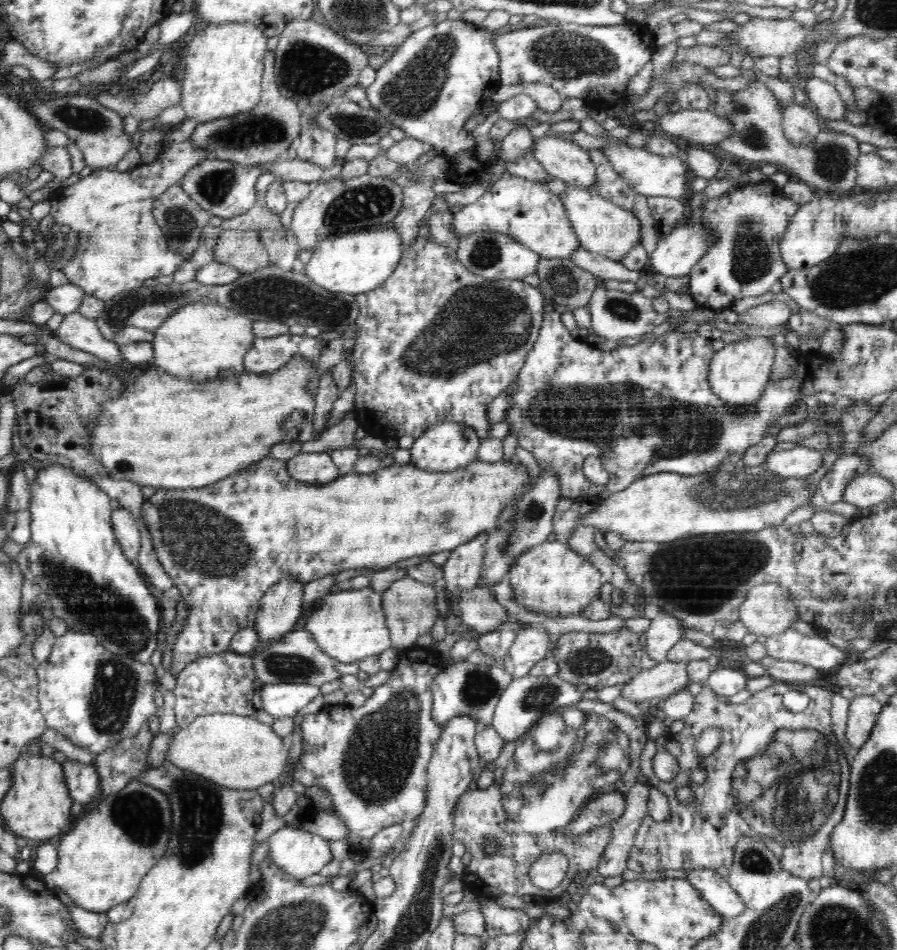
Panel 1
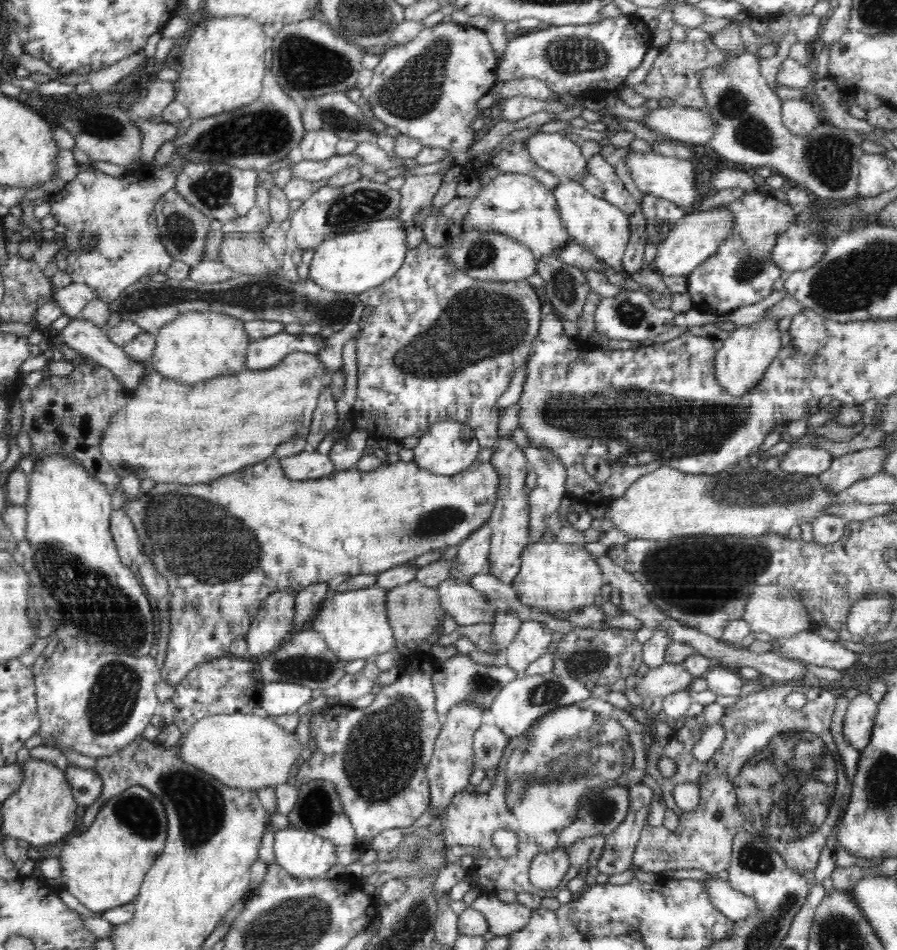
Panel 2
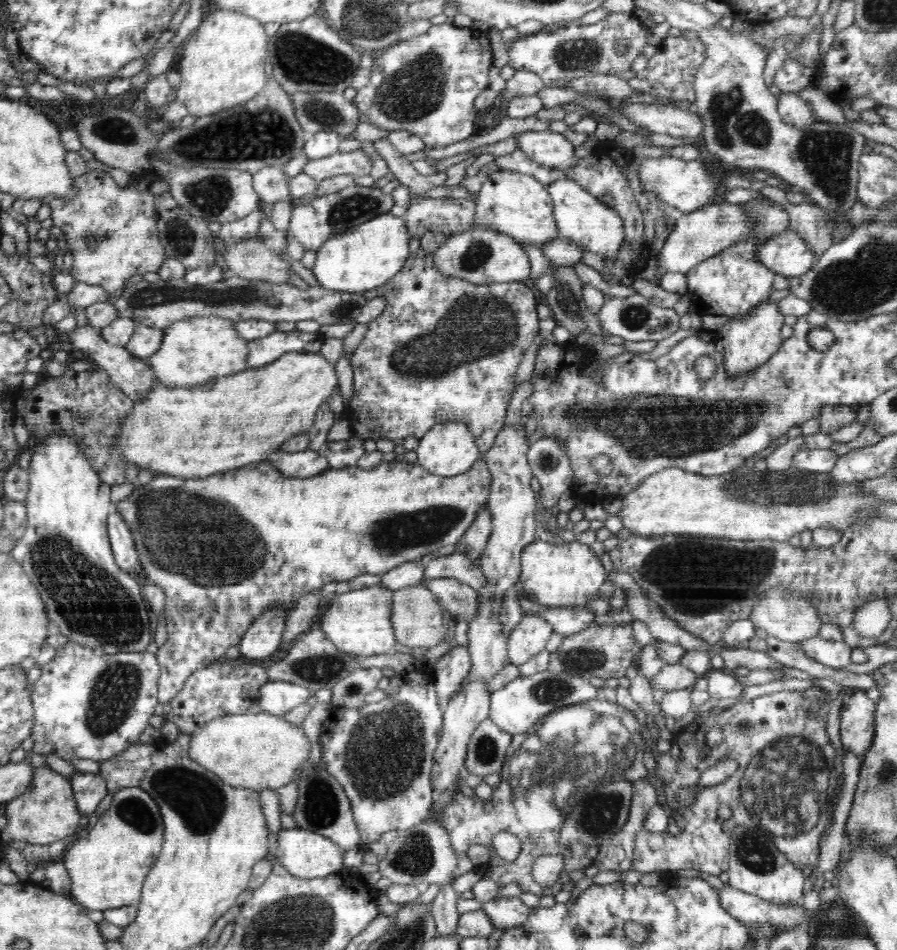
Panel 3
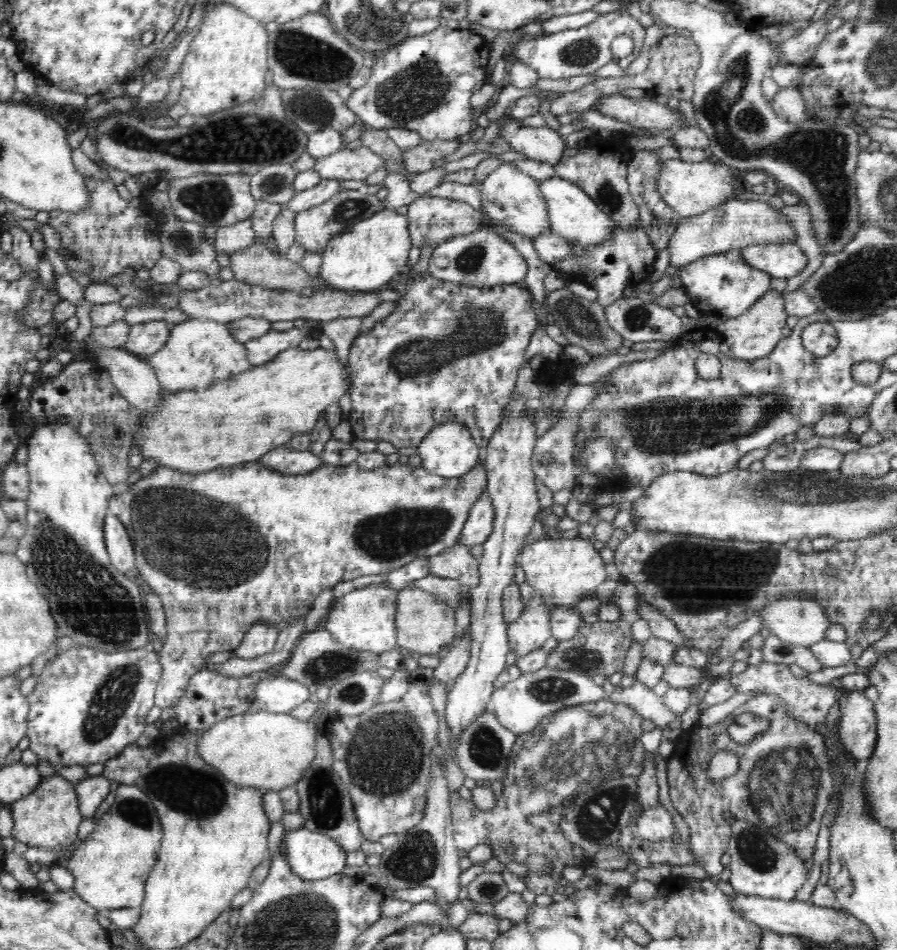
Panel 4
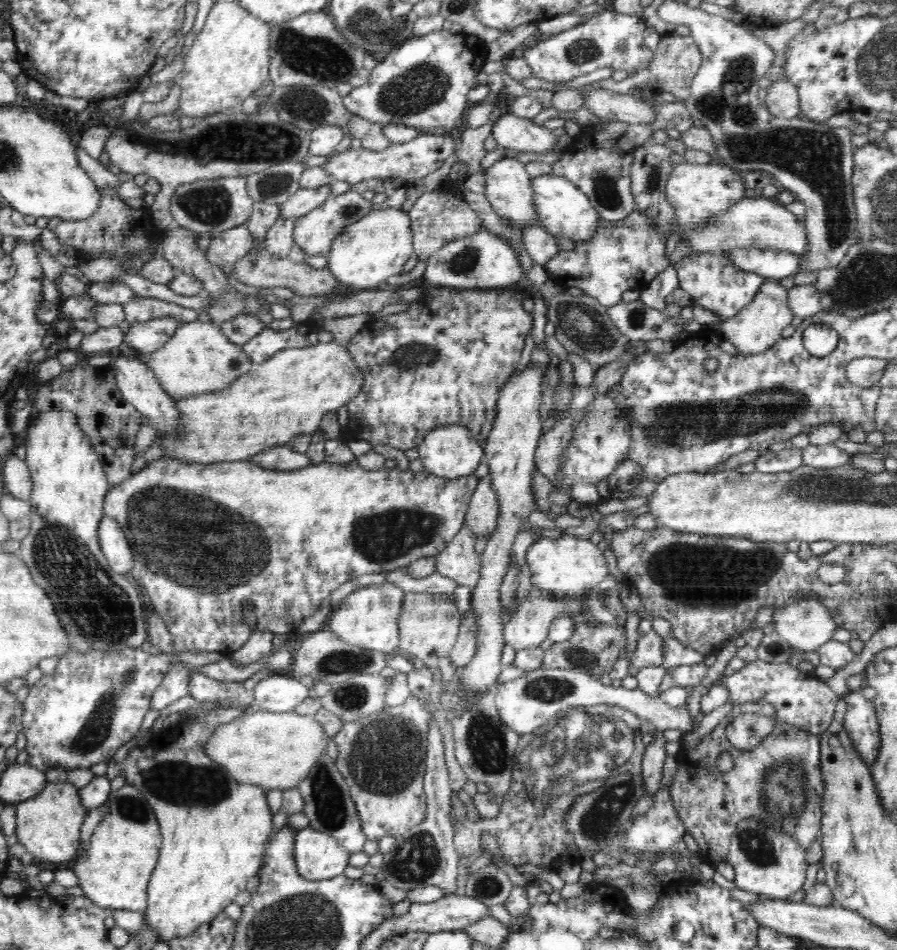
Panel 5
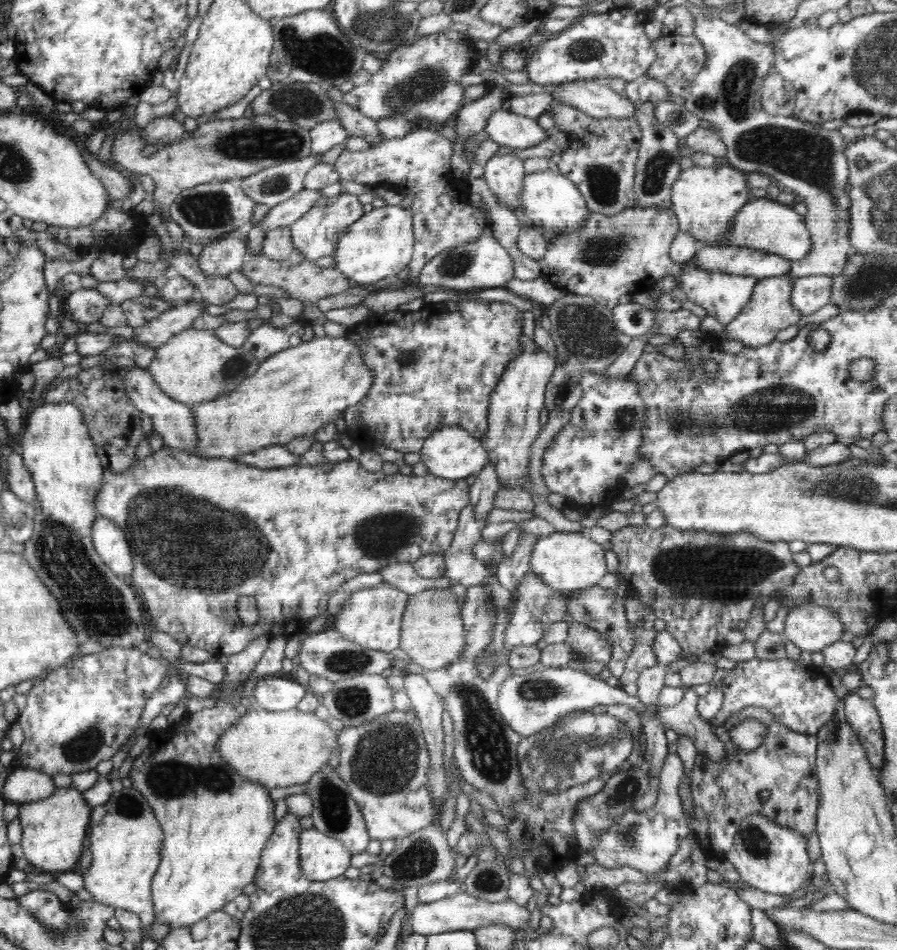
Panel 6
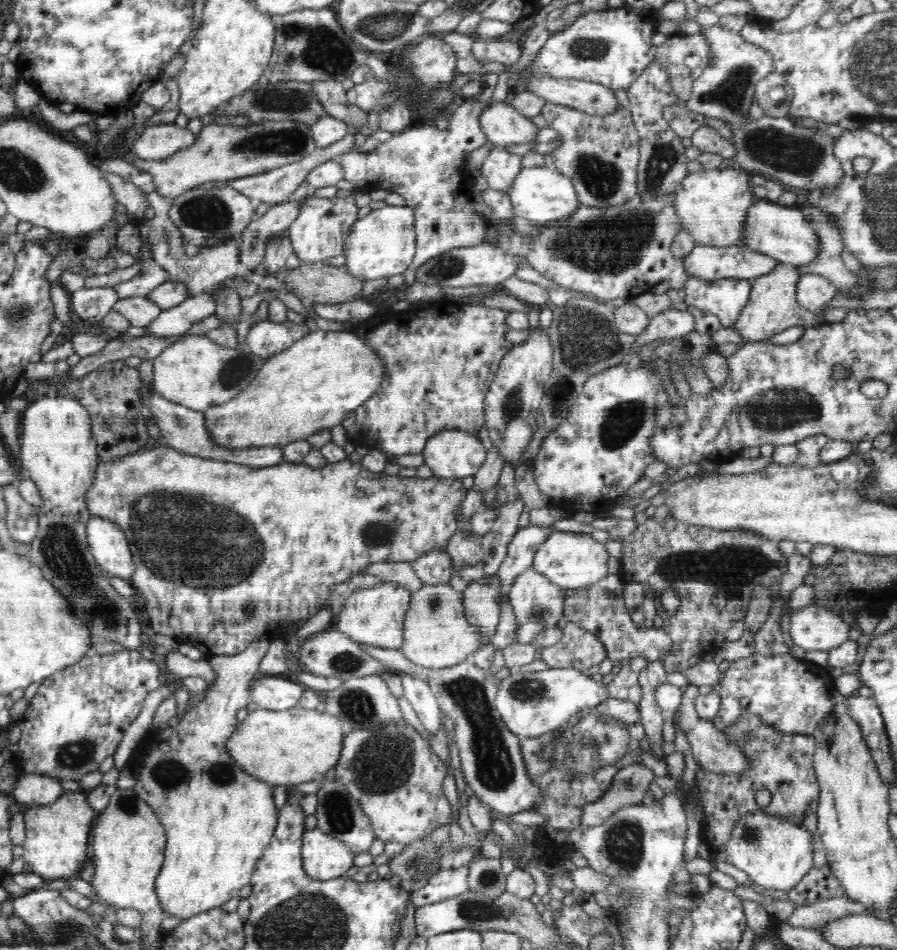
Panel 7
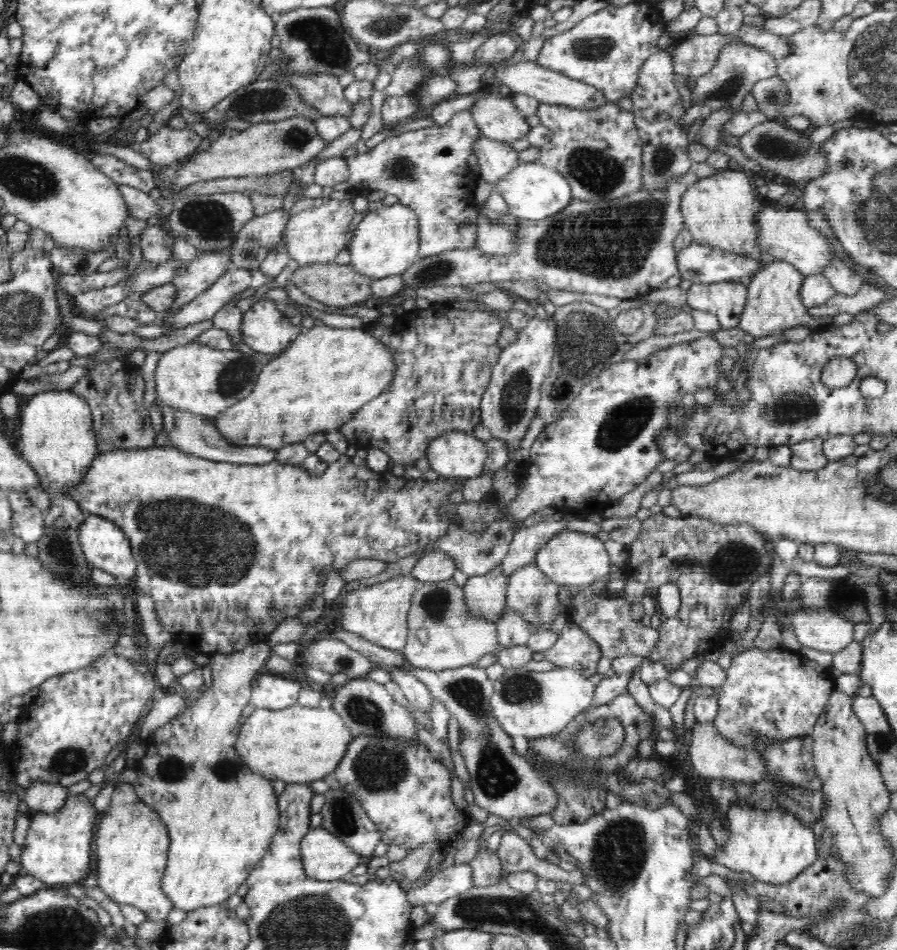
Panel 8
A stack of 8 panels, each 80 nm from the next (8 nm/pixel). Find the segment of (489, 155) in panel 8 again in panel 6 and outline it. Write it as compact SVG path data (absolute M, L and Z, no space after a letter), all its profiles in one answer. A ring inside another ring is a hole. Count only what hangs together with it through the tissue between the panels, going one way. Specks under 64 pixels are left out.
M496 153L486 162L483 179L494 195L498 197L500 203L504 203L520 213L519 196L522 193L525 174L522 159L512 155L512 153Z

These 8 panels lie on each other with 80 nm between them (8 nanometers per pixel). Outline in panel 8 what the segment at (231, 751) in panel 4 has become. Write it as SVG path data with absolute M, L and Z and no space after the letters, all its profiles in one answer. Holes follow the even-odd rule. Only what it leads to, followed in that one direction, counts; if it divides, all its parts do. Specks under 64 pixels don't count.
M296 704L282 710L255 709L241 725L234 749L252 772L268 780L302 784L322 780L334 772L352 738L332 706L306 708Z

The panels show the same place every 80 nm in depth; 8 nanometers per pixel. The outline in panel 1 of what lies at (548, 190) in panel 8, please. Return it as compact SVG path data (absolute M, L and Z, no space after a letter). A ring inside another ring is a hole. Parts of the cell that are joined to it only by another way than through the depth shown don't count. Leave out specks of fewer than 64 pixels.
M567 185L566 192L559 197L567 211L568 220L572 223L574 234L586 250L618 262L636 242L641 243L640 220L632 211L626 210L592 191L572 185Z

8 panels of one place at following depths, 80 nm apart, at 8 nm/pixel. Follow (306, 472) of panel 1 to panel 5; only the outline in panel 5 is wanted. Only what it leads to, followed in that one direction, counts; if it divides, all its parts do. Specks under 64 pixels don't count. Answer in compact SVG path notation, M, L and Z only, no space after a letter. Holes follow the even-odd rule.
M278 445L248 458L250 463L273 471L293 471L312 466L312 461L304 453L298 453L287 445Z

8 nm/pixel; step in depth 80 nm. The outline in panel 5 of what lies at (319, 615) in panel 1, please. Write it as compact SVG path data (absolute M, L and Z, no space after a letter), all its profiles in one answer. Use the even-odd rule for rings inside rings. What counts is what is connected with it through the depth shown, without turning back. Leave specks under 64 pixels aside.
M385 581L382 584L365 586L351 592L344 598L341 604L329 615L329 629L339 636L344 642L352 646L361 646L368 650L379 650L385 653L392 653L394 648L399 646L399 616L402 610L402 602L405 592L395 584Z

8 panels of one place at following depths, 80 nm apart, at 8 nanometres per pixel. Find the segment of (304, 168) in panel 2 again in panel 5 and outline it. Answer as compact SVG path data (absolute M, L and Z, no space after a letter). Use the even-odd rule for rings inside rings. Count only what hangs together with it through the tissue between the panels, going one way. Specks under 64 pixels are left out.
M421 133L408 142L391 142L384 150L375 151L364 146L357 150L350 148L332 156L322 167L332 176L334 181L345 181L350 185L361 183L370 178L381 178L382 181L386 178L402 178L410 184L414 181L420 181L428 174L432 174L434 170L442 168L442 164L454 151L451 136Z

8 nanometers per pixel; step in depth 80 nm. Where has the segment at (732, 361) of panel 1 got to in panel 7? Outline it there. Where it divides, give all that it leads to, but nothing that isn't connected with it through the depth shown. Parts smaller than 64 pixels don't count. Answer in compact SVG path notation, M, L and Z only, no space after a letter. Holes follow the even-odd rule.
M778 263L777 268L768 274L751 280L752 288L747 302L744 306L734 329L741 334L746 341L767 341L774 334L786 330L791 326L803 326L812 328L825 324L824 317L815 311L808 311L800 306L796 299L796 286L800 280L800 271L792 265Z

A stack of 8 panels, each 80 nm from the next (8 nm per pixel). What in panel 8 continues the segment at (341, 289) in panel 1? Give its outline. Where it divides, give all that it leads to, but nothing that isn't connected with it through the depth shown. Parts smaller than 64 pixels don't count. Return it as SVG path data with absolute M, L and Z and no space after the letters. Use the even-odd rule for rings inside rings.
M400 203L384 205L368 212L355 228L348 249L351 254L350 265L358 273L374 280L402 274L412 263L420 259L419 242L418 217L414 210Z

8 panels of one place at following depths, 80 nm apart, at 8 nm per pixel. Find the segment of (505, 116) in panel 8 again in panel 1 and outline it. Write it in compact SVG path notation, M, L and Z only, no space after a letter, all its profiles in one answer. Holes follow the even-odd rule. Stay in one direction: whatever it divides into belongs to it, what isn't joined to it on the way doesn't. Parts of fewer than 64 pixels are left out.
M565 136L542 137L534 140L533 157L547 170L550 177L592 191L596 184L596 169L589 150L582 149Z

